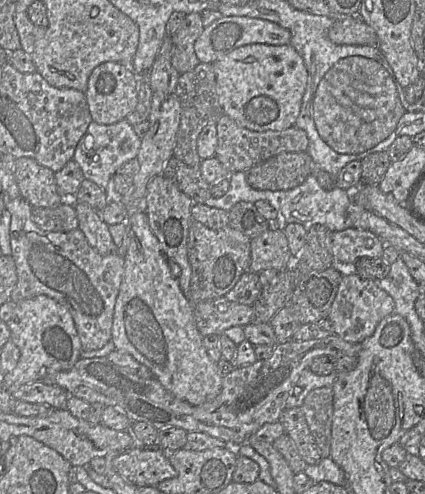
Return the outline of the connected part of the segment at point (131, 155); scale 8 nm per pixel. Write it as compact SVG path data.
M126 119L111 125L92 121L78 142L72 159L80 166L85 179L96 183L106 191L115 172L125 163L137 158L141 140Z

